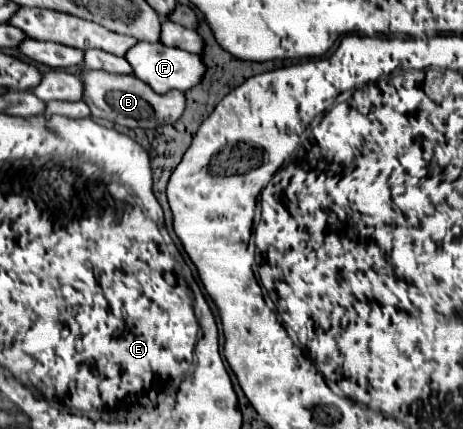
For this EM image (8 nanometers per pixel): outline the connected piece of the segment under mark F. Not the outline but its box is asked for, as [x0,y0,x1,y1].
[125,41,205,93]

